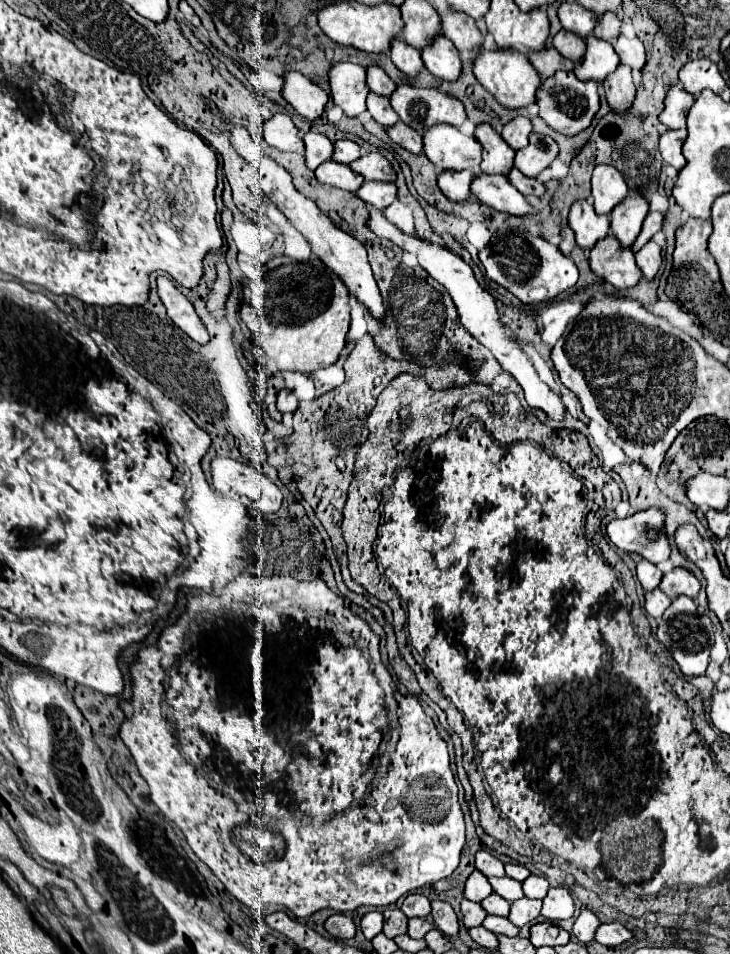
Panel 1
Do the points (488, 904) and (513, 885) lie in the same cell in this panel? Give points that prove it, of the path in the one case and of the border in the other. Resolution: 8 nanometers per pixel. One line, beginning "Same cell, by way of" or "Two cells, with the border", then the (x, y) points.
Two cells, with the border (494, 891), (497, 894), (499, 894), (499, 896), (505, 898), (507, 902), (512, 903)

